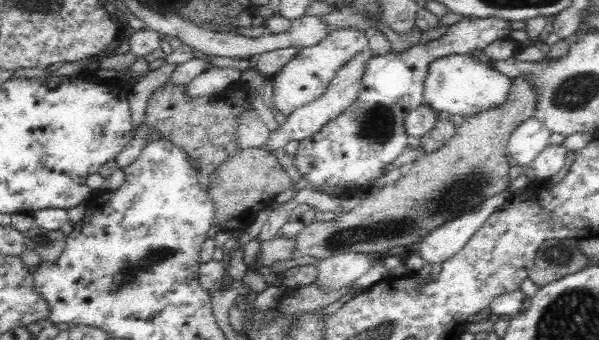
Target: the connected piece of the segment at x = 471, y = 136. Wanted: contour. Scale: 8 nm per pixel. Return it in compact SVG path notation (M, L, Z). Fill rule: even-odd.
M524 76L511 78L511 88L507 92L505 102L495 104L487 110L481 110L475 116L467 116L464 122L457 126L454 136L445 144L417 157L396 181L378 188L377 193L372 193L362 199L355 209L346 213L342 212L331 221L311 222L294 238L296 248L303 255L313 256L320 260L348 252L376 256L393 246L415 248L417 243L432 230L438 229L451 219L459 218L459 215L475 210L487 198L506 190L511 180L509 169L513 165L513 161L508 157L508 140L517 126L534 116L537 101L536 88Z

